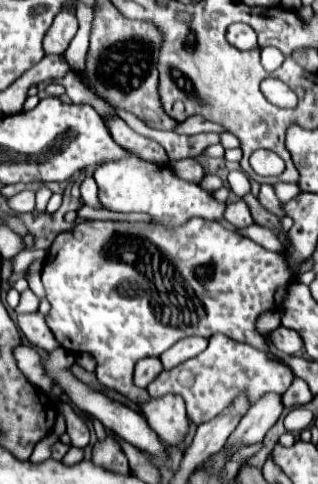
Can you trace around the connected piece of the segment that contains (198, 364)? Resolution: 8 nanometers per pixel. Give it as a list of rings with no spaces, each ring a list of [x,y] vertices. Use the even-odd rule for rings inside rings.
[[[214,334],[210,338],[208,348],[202,354],[182,362],[174,370],[164,370],[148,386],[148,394],[154,398],[160,398],[164,394],[182,396],[186,402],[188,418],[196,424],[204,424],[204,422],[212,420],[214,416],[218,416],[226,406],[230,406],[232,400],[240,392],[246,392],[250,402],[254,404],[266,392],[284,394],[288,390],[292,378],[294,378],[294,374],[288,366],[268,360],[268,356],[264,352],[252,348],[250,344],[234,342],[228,336]]]

